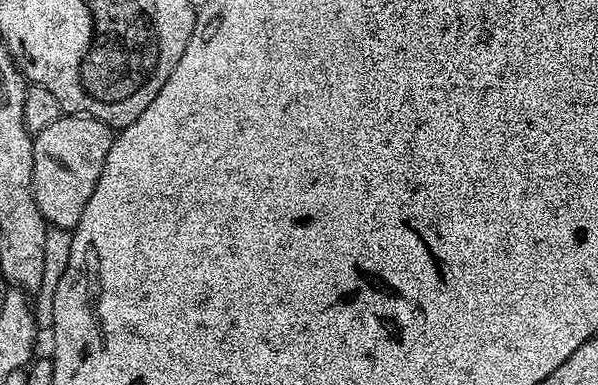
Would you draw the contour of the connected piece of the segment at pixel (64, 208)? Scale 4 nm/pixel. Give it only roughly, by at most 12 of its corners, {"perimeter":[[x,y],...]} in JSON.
{"perimeter":[[62,116],[33,140],[33,195],[72,231],[114,131]]}

